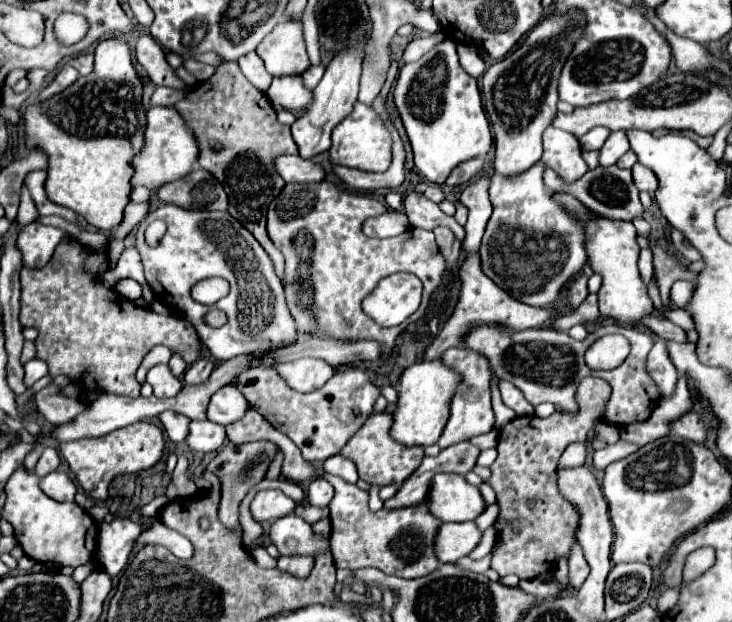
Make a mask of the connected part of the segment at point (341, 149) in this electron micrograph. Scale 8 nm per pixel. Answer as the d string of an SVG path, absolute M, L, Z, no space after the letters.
M355 101L353 113L347 115L335 129L333 129L333 145L329 149L331 163L339 163L345 167L361 169L361 171L387 171L391 165L391 133L385 125L385 121L379 117L379 113L371 105L363 105L361 101Z

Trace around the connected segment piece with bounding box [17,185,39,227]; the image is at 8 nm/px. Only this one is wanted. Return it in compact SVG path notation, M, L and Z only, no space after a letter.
M23 185L23 189L21 189L21 205L19 205L19 213L17 213L17 223L23 227L27 223L33 223L37 217L39 217L39 213L37 213L37 207L35 207L35 203L31 199L31 193Z

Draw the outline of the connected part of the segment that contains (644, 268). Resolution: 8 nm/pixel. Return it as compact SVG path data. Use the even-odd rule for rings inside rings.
M641 249L639 253L639 271L645 283L649 283L653 279L653 263L651 263L651 251L649 249Z

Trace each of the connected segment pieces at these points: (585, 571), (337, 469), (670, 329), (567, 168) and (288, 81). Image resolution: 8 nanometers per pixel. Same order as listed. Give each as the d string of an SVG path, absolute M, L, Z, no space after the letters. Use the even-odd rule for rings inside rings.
M575 545L569 557L569 587L579 589L587 579L587 575L589 575L589 565L583 557L583 549L581 545Z
M335 455L335 457L329 457L325 463L323 463L323 469L327 473L335 473L335 475L341 475L345 481L349 483L357 483L357 467L351 459L343 457L343 455Z
M649 315L645 319L641 319L641 325L649 327L655 335L659 335L661 339L667 339L667 341L687 341L687 333L677 327L675 323L671 323L669 319L665 319L663 315Z
M547 127L543 133L543 161L569 183L587 173L577 137L555 127Z
M287 75L275 77L267 97L273 105L281 105L289 111L305 111L311 103L311 89L305 87L301 75Z

